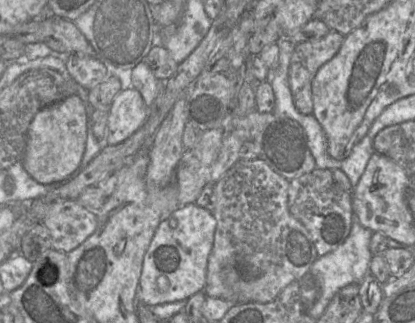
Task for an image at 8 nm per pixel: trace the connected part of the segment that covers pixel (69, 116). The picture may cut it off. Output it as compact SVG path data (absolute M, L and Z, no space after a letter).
M71 95L36 113L27 133L27 144L21 160L28 174L40 184L59 182L80 165L87 140L87 115L79 96Z

